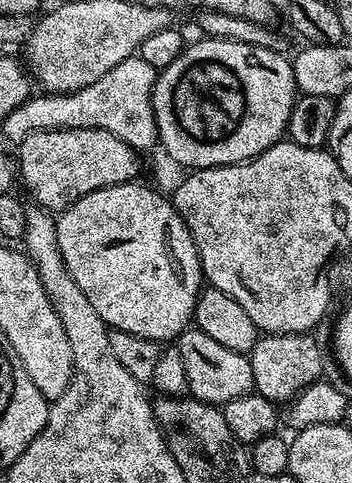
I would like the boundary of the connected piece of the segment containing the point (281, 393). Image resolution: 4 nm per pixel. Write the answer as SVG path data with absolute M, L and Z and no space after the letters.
M312 333L304 334L265 334L258 337L255 348L247 357L253 373L253 390L262 394L274 404L289 404L302 394L311 383L318 381L323 374L323 362L327 359Z

